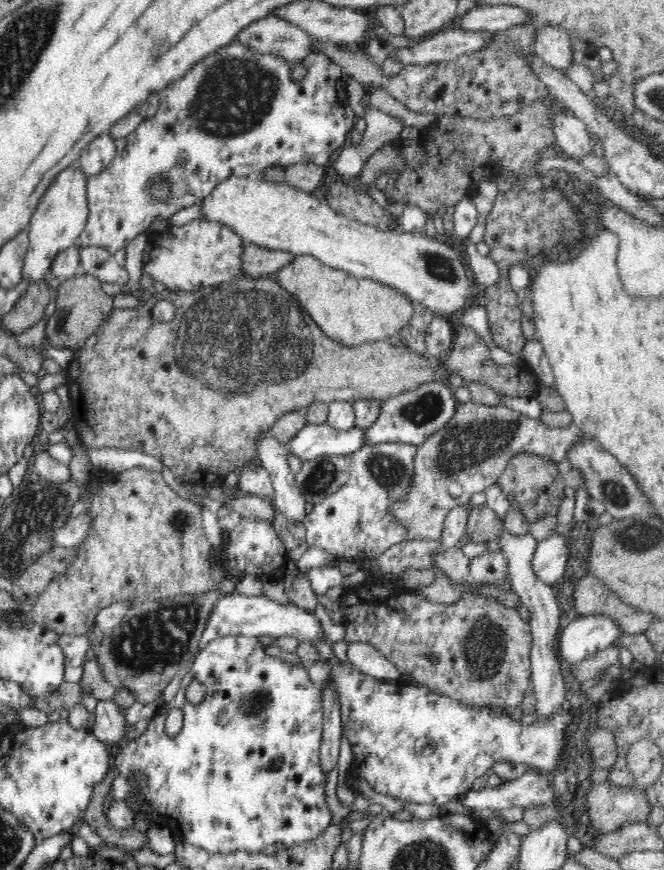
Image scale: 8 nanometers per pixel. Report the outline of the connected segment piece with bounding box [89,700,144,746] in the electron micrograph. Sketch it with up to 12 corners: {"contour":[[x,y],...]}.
{"contour":[[98,702],[90,732],[104,744],[126,746],[144,723],[124,725],[125,712]]}

